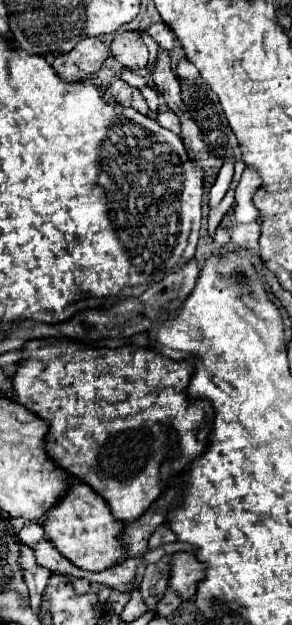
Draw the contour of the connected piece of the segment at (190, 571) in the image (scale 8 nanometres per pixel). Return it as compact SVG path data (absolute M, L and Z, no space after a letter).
M187 552L173 554L173 570L169 586L179 592L183 600L193 600L199 582L205 578L205 566Z

